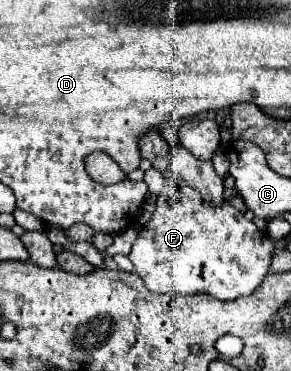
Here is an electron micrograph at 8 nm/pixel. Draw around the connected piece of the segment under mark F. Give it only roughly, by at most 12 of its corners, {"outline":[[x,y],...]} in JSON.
{"outline":[[171,180],[129,260],[157,294],[235,300],[271,236]]}

